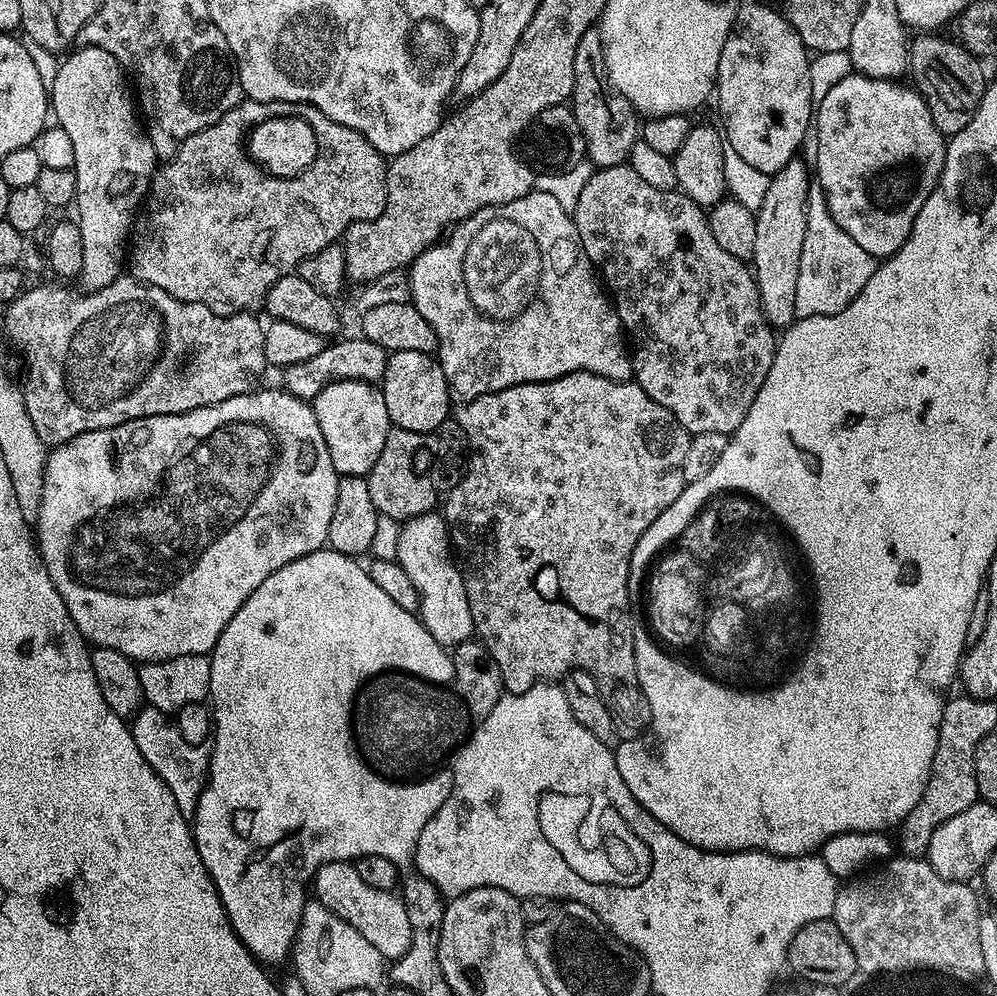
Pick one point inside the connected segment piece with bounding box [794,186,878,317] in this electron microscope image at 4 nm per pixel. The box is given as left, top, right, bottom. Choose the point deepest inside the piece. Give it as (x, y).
(834, 269)

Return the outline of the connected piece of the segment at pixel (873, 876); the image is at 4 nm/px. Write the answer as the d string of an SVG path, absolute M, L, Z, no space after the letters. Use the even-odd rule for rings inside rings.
M905 857L889 859L872 873L855 877L837 891L831 919L854 952L855 961L866 970L908 968L908 966L936 966L960 976L972 976L980 968L980 950L976 946L976 912L980 903L969 883L956 883L942 878L929 866L927 859Z

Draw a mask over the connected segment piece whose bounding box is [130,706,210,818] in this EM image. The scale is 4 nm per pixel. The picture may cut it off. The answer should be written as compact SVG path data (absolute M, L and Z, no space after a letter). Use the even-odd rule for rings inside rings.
M149 706L141 708L140 713L132 717L130 739L142 753L144 763L149 764L152 772L158 774L162 782L166 782L168 795L172 796L176 803L176 811L181 812L185 818L195 816L198 798L208 779L209 749L186 742L186 738L182 738L178 730L175 719L169 713Z

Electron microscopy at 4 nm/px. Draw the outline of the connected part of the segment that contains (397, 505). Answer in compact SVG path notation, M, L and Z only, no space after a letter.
M395 426L386 434L386 446L366 477L370 498L380 515L403 522L437 507L438 493L432 477L434 448L431 443L428 445L428 440L425 433L402 430Z

